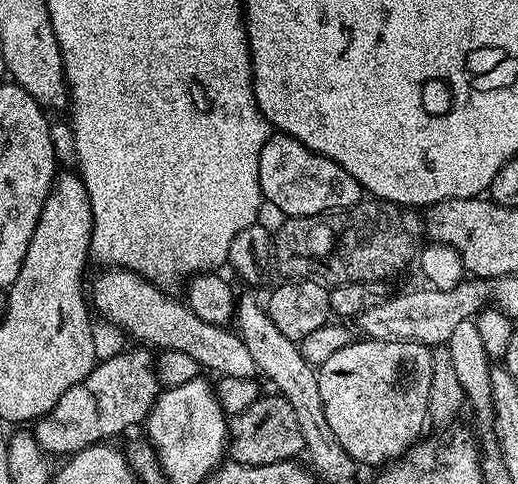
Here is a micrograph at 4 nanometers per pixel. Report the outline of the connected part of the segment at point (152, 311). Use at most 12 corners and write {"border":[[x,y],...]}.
{"border":[[121,268],[93,309],[135,343],[179,350],[218,376],[254,378],[242,335]]}

